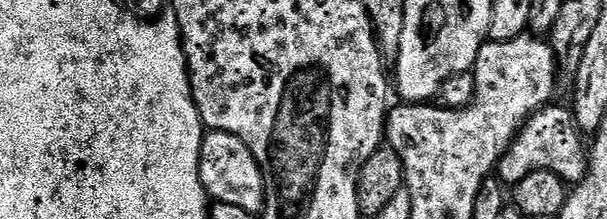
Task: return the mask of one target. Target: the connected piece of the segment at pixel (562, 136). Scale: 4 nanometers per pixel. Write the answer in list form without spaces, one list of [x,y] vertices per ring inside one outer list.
[[[549,104],[532,111],[532,115],[520,126],[516,139],[501,155],[494,174],[505,187],[518,185],[526,180],[526,176],[530,176],[530,172],[550,172],[558,175],[566,184],[575,184],[584,178],[584,171],[588,169],[585,139],[572,119],[571,109],[567,105],[556,105]]]

